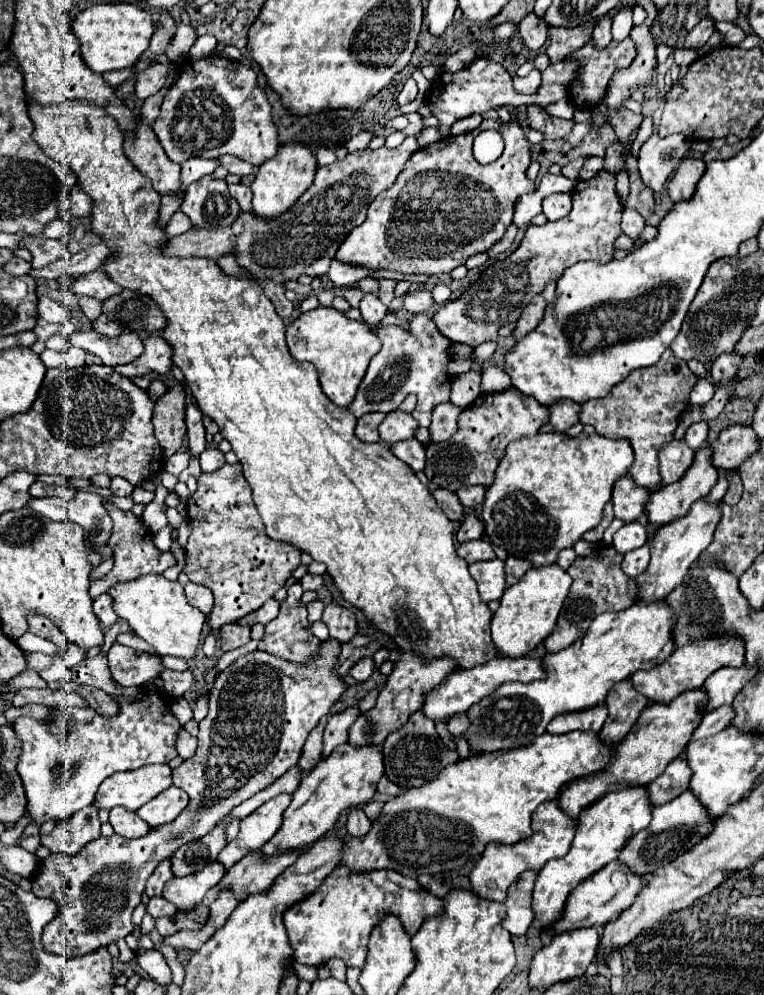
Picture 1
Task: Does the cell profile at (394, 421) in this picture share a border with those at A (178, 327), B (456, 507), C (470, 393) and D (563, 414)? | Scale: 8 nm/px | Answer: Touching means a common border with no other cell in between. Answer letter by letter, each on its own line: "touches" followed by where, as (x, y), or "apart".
A: touches (385, 443)
B: apart
C: apart
D: apart

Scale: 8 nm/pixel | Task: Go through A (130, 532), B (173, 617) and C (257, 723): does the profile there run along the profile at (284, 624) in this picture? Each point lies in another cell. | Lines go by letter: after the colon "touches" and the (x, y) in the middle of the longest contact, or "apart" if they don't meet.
A: apart
B: apart
C: touches (290, 660)

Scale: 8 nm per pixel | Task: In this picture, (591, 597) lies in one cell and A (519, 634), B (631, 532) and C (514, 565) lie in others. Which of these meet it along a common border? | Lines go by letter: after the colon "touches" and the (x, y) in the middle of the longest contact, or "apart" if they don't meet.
A: touches (570, 586)
B: touches (617, 550)
C: apart

